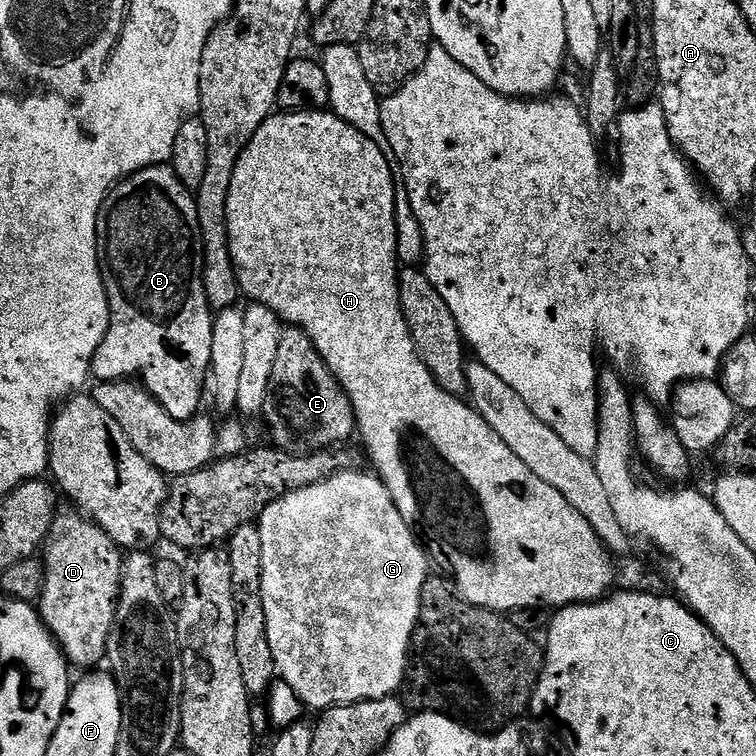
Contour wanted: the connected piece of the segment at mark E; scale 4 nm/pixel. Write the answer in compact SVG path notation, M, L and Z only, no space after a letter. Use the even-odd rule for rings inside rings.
M288 326L280 333L278 355L274 374L270 374L262 420L268 423L271 443L295 456L327 452L347 445L344 443L357 435L356 415L350 398L326 366L322 354L318 354L314 342L310 342L301 328Z

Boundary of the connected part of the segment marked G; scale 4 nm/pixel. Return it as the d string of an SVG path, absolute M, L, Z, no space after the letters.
M341 470L314 486L306 486L278 498L270 506L266 506L258 521L262 534L262 606L266 610L266 638L270 642L270 654L274 654L279 679L288 684L294 694L298 694L301 704L308 710L327 710L335 708L337 704L357 704L363 700L377 700L399 693L408 671L408 657L412 646L408 634L416 616L417 589L420 588L424 574L424 560L421 557L425 551L416 533L402 518L398 506L394 506L380 477L352 471Z

